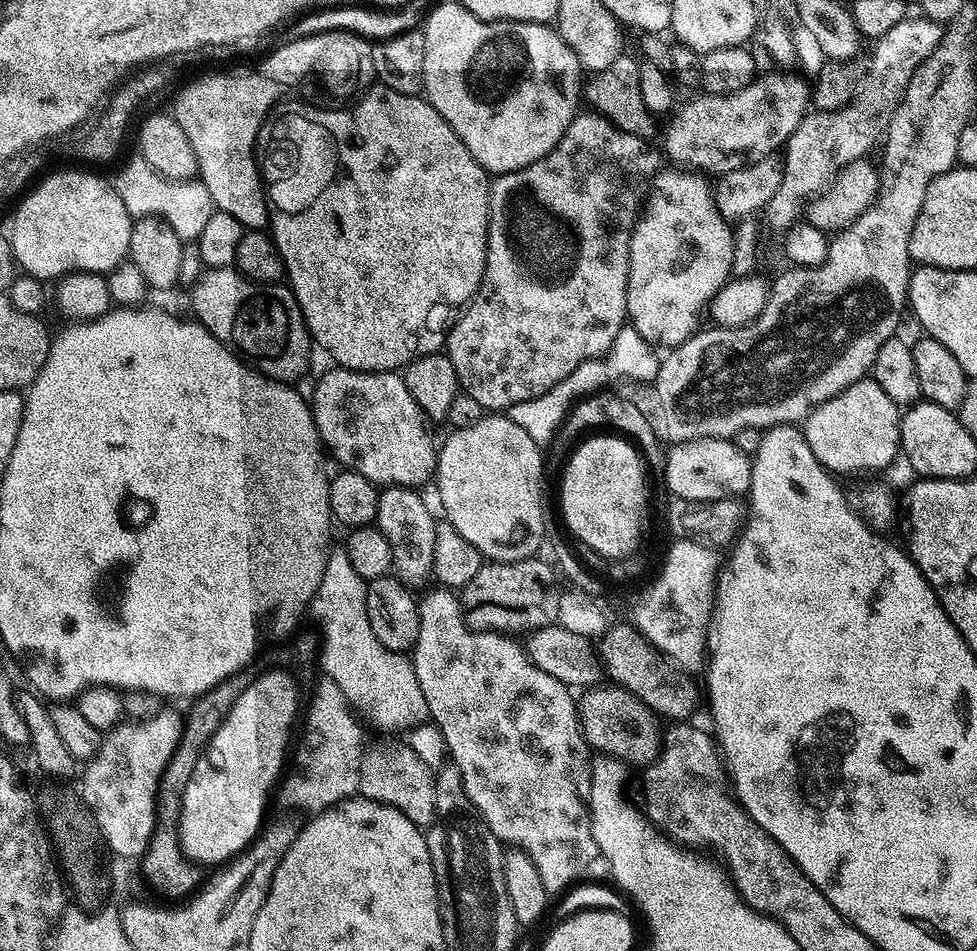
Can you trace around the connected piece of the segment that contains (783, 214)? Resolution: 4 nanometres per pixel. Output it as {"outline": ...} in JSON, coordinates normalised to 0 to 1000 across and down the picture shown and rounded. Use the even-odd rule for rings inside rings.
{"outline":[[[926,19],[919,23],[919,27],[907,32],[907,36],[892,47],[888,72],[886,67],[876,85],[876,97],[870,107],[853,118],[831,116],[824,121],[800,157],[800,191],[780,224],[792,243],[806,245],[814,240],[829,211],[838,206],[867,172],[885,167],[896,151],[898,155],[909,138],[909,129],[925,102],[927,90],[931,90],[931,82],[936,82],[936,74],[956,57],[956,48],[960,48],[965,35],[966,29],[954,21]]]}

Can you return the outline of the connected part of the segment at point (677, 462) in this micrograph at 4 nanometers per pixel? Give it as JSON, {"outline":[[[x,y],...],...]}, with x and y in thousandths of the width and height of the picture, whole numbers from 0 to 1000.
{"outline":[[[719,461],[707,463],[697,467],[689,467],[683,472],[680,486],[678,504],[684,508],[687,521],[691,524],[703,526],[747,526],[757,524],[770,512],[770,485],[748,462],[732,463],[731,461]]]}

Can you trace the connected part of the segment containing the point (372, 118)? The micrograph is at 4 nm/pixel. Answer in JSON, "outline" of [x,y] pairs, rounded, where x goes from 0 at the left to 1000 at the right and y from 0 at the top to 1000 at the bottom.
{"outline":[[[385,90],[367,102],[361,118],[339,118],[336,115],[339,113],[322,114],[319,107],[291,108],[284,108],[267,130],[261,159],[276,216],[276,247],[282,253],[291,277],[294,302],[303,311],[322,365],[333,366],[337,376],[347,386],[367,391],[405,391],[436,372],[451,369],[456,362],[456,346],[465,336],[459,324],[470,325],[478,321],[493,297],[499,266],[501,182],[485,166],[485,162],[477,158],[473,145],[465,141],[456,124],[452,124],[452,120],[448,120],[448,116],[444,116],[433,100],[417,101]]]}

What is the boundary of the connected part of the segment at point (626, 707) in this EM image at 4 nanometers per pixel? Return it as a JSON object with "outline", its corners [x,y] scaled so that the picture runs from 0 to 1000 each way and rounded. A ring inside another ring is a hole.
{"outline":[[[622,717],[619,718],[619,723],[614,723],[615,721],[606,721],[601,725],[597,730],[598,733],[593,733],[592,736],[592,752],[594,754],[594,766],[598,770],[598,778],[601,780],[603,788],[609,789],[610,787],[615,796],[618,797],[625,797],[627,799],[635,799],[640,802],[640,804],[649,807],[653,805],[653,808],[659,808],[663,804],[667,803],[668,800],[671,799],[672,793],[676,791],[676,783],[678,781],[678,763],[677,760],[673,758],[673,755],[669,748],[666,744],[663,744],[656,735],[654,735],[651,731],[645,730],[644,727],[641,727],[640,723],[632,723],[629,719]]]}

